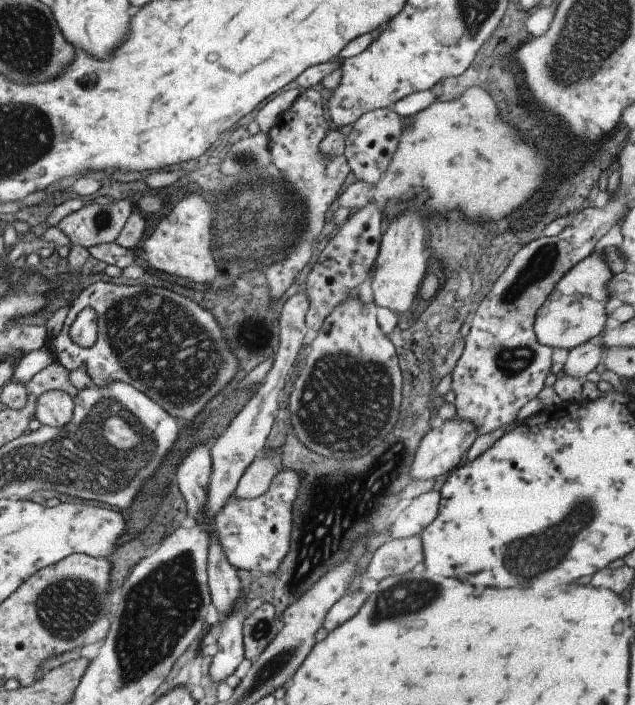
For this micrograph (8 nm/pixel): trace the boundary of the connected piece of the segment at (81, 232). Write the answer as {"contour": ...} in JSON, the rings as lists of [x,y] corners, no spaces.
{"contour":[[[116,199],[109,204],[88,203],[66,216],[57,227],[65,232],[71,240],[70,244],[87,249],[102,243],[115,242],[136,208],[131,199]]]}

